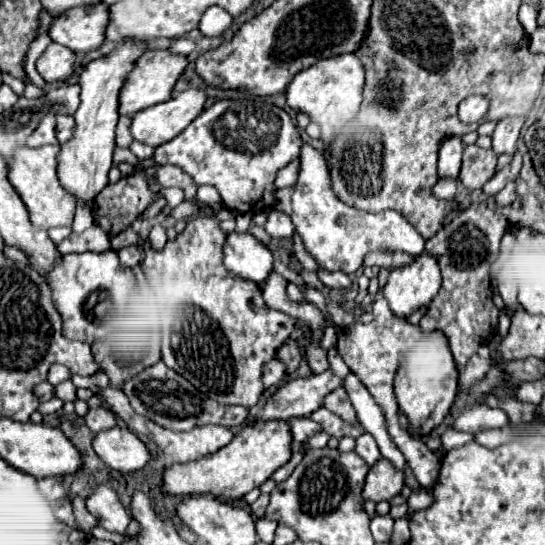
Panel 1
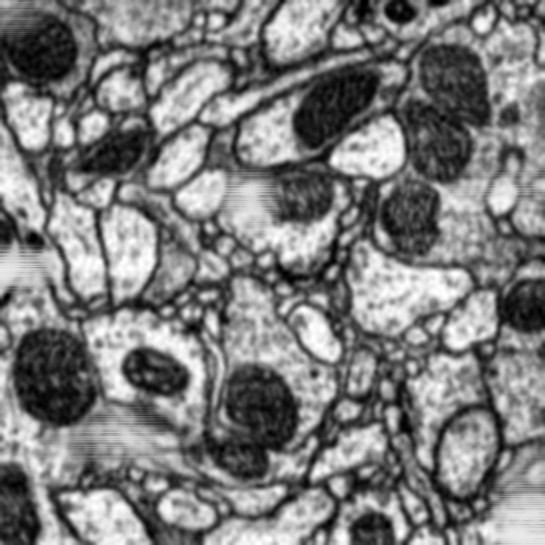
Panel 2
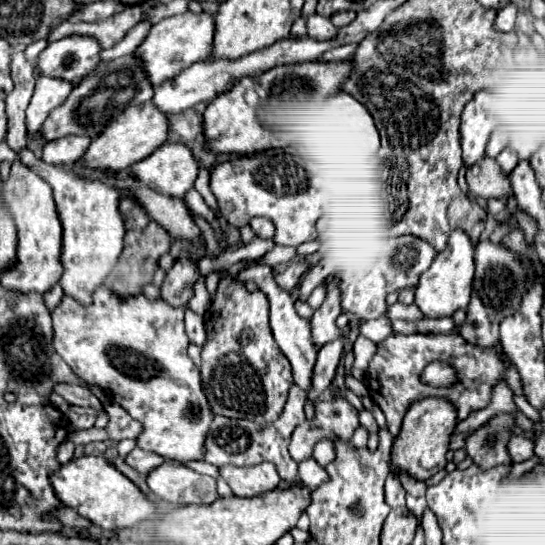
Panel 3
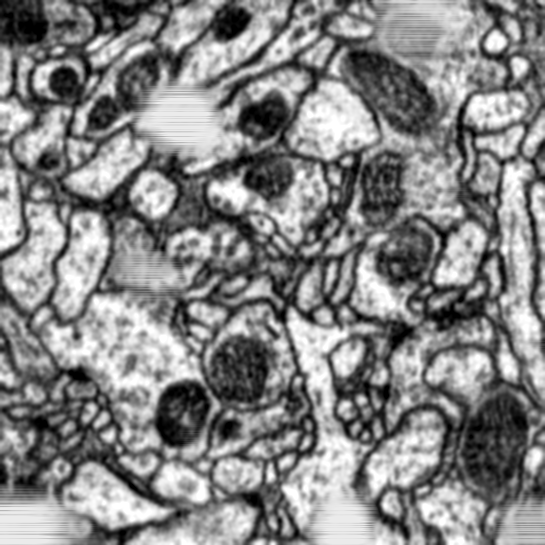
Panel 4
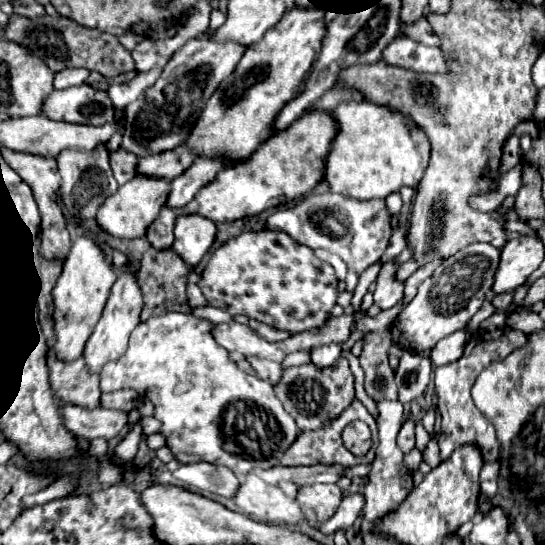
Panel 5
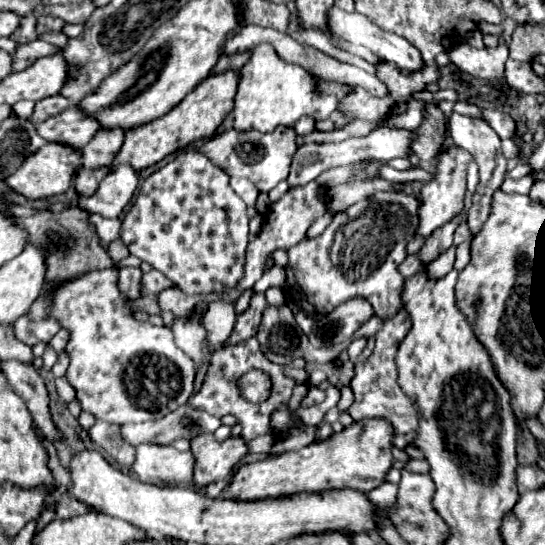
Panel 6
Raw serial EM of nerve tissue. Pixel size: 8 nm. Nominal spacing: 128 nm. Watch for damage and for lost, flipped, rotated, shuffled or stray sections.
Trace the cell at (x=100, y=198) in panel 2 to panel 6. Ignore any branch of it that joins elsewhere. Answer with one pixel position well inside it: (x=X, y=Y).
(x=51, y=106)

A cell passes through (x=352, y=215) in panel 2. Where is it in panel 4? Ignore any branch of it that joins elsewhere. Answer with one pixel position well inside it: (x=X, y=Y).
(x=335, y=172)

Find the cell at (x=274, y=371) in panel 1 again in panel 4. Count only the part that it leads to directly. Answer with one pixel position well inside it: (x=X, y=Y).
(x=349, y=357)

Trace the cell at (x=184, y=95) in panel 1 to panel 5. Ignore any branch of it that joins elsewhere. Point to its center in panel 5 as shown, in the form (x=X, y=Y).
(x=193, y=235)

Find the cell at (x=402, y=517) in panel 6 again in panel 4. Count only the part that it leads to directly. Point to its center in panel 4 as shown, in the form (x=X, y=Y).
(x=455, y=513)

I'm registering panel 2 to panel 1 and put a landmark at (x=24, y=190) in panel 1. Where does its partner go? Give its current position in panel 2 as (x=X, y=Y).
(x=72, y=250)

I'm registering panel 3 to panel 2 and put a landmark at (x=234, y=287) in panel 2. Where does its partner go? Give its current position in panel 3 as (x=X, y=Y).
(x=212, y=266)

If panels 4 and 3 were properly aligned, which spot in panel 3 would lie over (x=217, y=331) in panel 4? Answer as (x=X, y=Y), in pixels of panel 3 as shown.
(x=220, y=344)

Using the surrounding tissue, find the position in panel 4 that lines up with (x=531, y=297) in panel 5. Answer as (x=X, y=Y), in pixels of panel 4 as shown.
(x=483, y=281)

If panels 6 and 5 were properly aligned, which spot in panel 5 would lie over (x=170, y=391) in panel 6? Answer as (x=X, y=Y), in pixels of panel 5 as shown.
(x=275, y=437)

